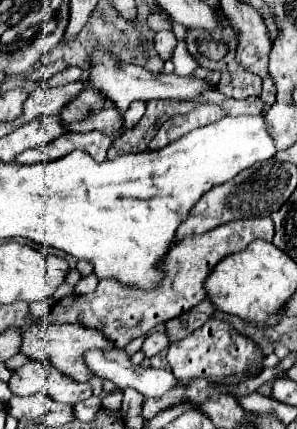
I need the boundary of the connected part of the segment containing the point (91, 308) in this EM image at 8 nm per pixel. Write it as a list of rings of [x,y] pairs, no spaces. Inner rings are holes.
[[[254,218],[254,220],[234,220],[228,224],[222,224],[206,234],[196,234],[190,238],[184,238],[176,242],[170,252],[164,258],[164,270],[166,278],[162,284],[154,290],[136,290],[126,288],[118,284],[116,280],[104,280],[98,284],[96,292],[88,296],[66,296],[60,302],[54,304],[54,310],[42,318],[42,322],[70,322],[70,324],[82,324],[90,328],[104,330],[104,334],[116,342],[118,348],[124,348],[130,340],[144,336],[158,324],[166,324],[178,314],[184,314],[194,304],[200,304],[206,298],[204,282],[208,274],[214,270],[214,266],[228,254],[244,250],[252,240],[262,238],[266,242],[272,242],[274,238],[274,224],[270,218]]]

